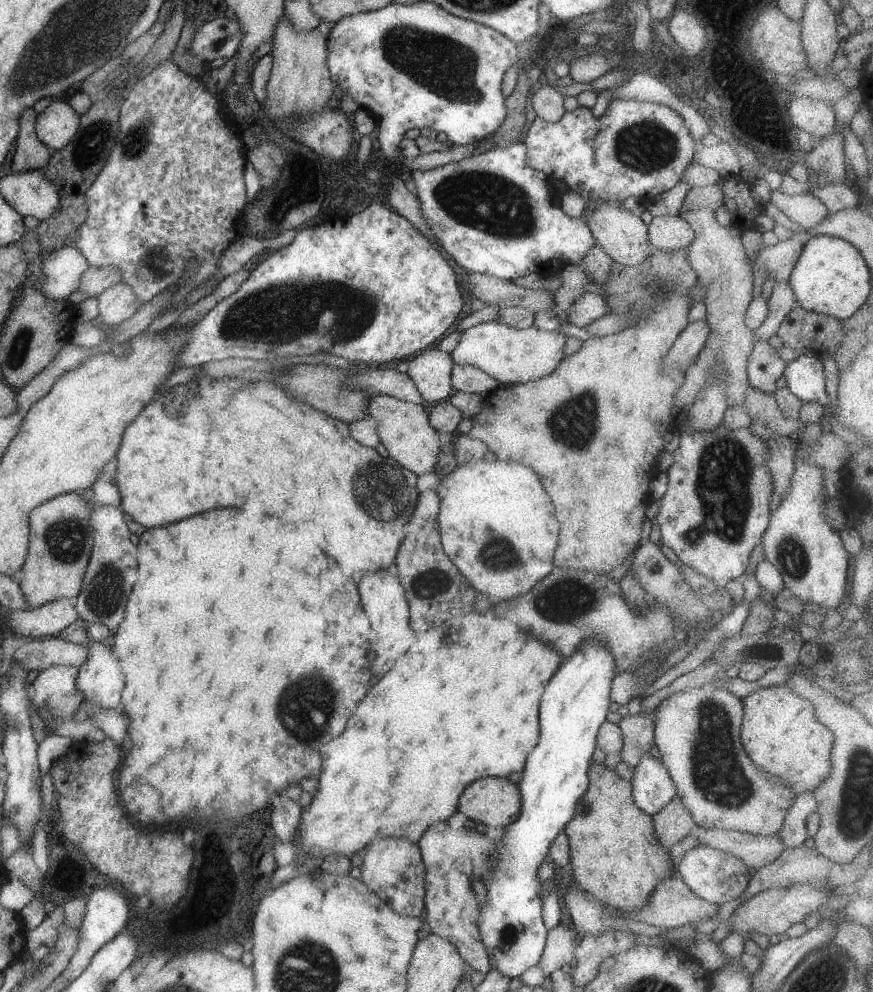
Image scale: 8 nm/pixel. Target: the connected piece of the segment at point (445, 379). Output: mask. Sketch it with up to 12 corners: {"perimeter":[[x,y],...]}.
{"perimeter":[[439,349],[411,358],[407,373],[426,407],[454,392],[452,357]]}

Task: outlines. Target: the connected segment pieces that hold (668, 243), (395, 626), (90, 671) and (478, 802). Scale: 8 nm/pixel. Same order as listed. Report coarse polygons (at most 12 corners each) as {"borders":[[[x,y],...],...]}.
{"borders":[[[680,216],[654,217],[648,240],[656,249],[686,249],[695,237]],[[393,569],[366,574],[362,606],[384,676],[416,640]],[[107,641],[90,642],[76,688],[88,705],[118,708],[123,668]],[[482,777],[462,791],[457,810],[505,828],[520,816],[519,786]]]}

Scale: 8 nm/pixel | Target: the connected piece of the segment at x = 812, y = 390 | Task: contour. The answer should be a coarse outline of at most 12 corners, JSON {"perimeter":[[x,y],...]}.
{"perimeter":[[822,359],[789,362],[787,388],[803,403],[830,402]]}

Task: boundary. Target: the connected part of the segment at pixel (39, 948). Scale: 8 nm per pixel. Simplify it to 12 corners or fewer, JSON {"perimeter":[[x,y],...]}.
{"perimeter":[[64,907],[28,931],[34,962],[52,950],[65,924]]}

